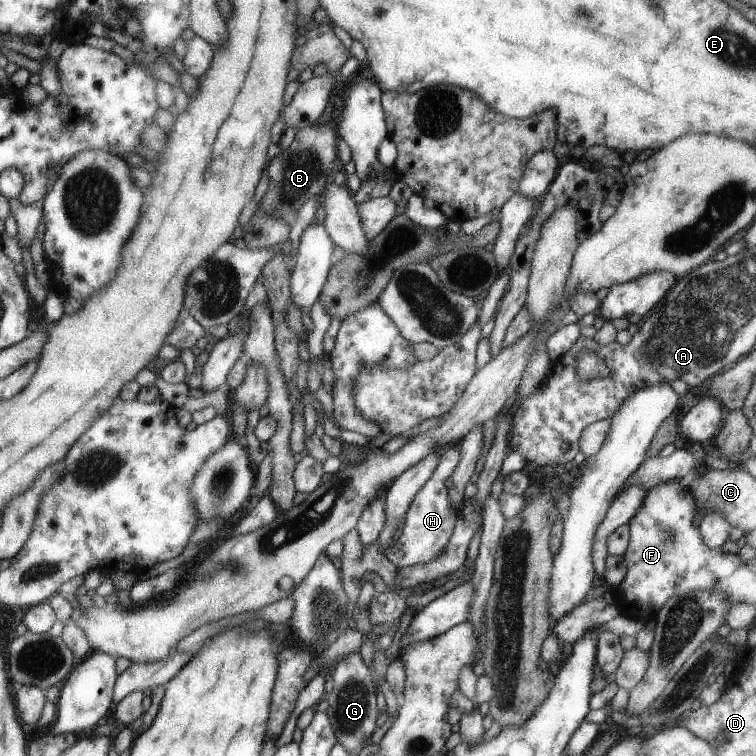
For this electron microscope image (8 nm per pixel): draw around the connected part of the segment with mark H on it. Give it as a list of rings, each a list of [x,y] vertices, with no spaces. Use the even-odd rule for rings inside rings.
[[[451,444],[441,452],[439,462],[431,473],[430,479],[415,493],[404,514],[405,525],[393,546],[388,546],[383,554],[396,568],[411,565],[424,565],[443,554],[446,544],[453,534],[457,512],[452,511],[450,498],[447,498],[445,478],[449,477],[460,457],[458,444]]]

